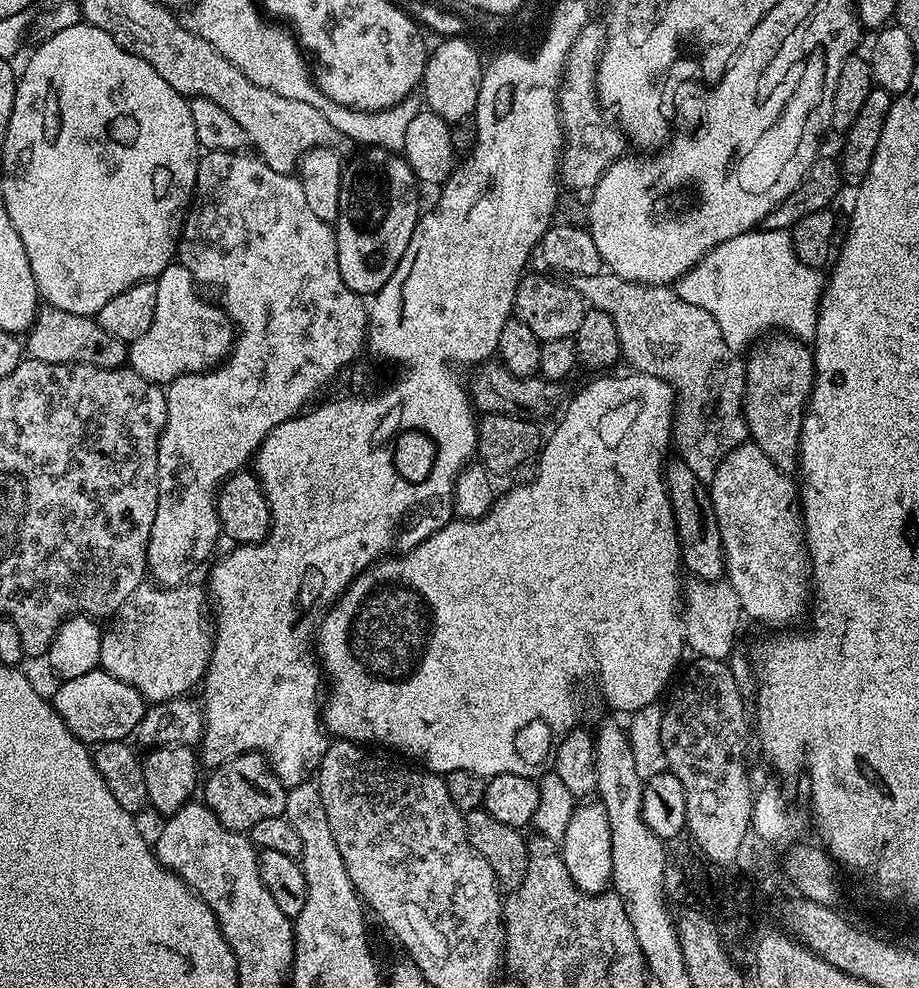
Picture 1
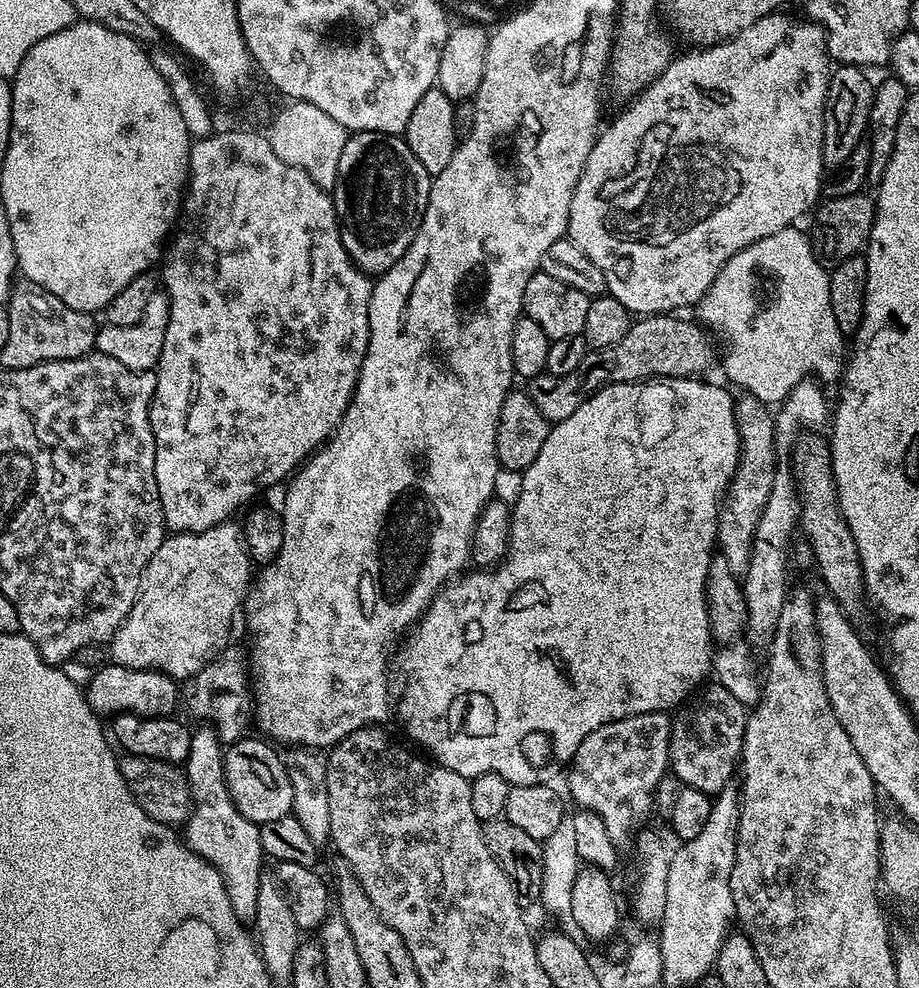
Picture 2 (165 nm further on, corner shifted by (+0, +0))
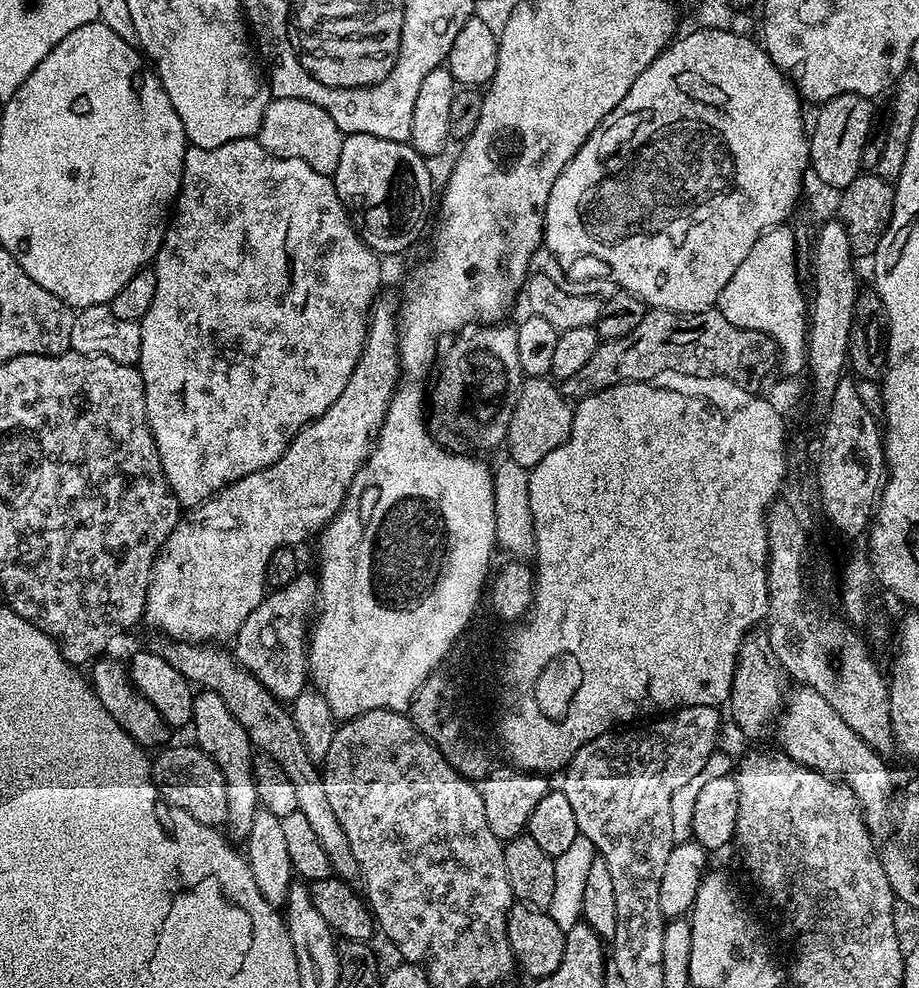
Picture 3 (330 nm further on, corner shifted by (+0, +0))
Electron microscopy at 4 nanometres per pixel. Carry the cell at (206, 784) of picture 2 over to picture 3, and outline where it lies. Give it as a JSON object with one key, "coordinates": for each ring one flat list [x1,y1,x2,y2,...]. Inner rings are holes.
{"coordinates":[[200,690,192,697,192,722,190,732,193,732,194,743,197,748,202,749,222,770,226,780,226,802,228,803,228,819,226,828,229,833,240,838,246,838,250,834,250,826,254,822,254,814,258,807,256,799,256,783,252,773,252,761,254,759,254,749,246,730,226,710,226,702,217,692]]}

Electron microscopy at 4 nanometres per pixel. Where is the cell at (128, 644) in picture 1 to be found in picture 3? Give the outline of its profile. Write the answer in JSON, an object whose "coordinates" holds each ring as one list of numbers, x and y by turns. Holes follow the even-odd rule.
{"coordinates":[[380,298,370,313,364,353,354,366,354,374,350,374,350,382,346,382,346,390,338,394,338,402,334,402,326,414,310,421,288,443,278,462,235,480,206,502,181,515,152,566,143,623,157,628,161,637,180,640,183,644,231,641,242,622,246,622,246,618,250,618,253,610,266,598,264,575,270,554,279,548,300,546,303,540,311,541,338,514,350,490,350,482,354,482,354,474,358,474,372,452,372,445,386,418,388,403,401,376,394,304]]}

